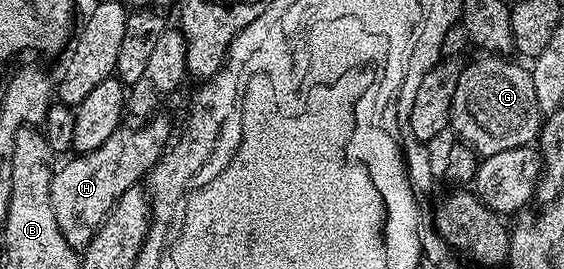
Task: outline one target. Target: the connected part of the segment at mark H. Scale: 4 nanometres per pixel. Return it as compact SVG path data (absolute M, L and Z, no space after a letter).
M161 114L150 116L139 128L123 126L115 130L112 138L104 142L104 146L96 146L96 150L75 155L62 169L55 171L50 177L50 198L52 214L56 216L56 226L60 226L60 234L75 250L86 247L94 237L94 232L104 223L114 203L122 197L124 190L135 187L138 180L147 175L157 165L158 160L167 151L171 143L170 120Z

